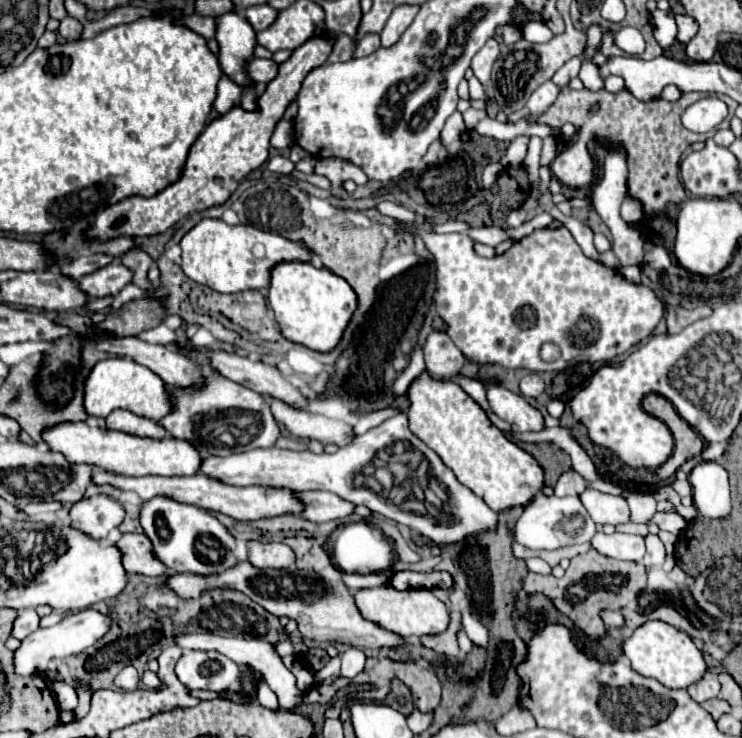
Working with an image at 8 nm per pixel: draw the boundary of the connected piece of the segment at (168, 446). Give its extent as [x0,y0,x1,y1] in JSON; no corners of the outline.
[43,422,201,476]

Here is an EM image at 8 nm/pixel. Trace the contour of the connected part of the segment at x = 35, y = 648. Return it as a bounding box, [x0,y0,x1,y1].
[15,608,113,676]

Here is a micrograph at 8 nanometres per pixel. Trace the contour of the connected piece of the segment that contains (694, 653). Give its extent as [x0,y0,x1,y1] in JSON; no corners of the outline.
[623,620,707,690]

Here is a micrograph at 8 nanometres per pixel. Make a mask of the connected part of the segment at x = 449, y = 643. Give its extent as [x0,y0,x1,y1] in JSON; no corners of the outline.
[421,620,463,658]

